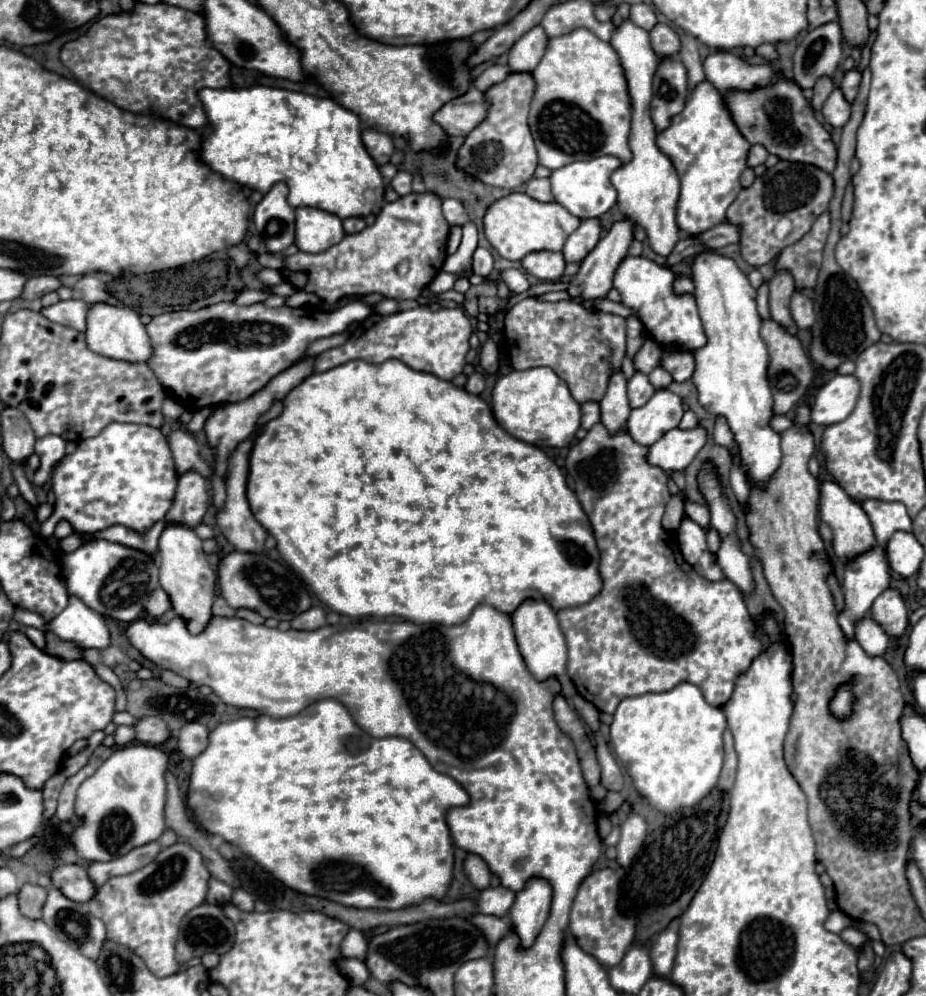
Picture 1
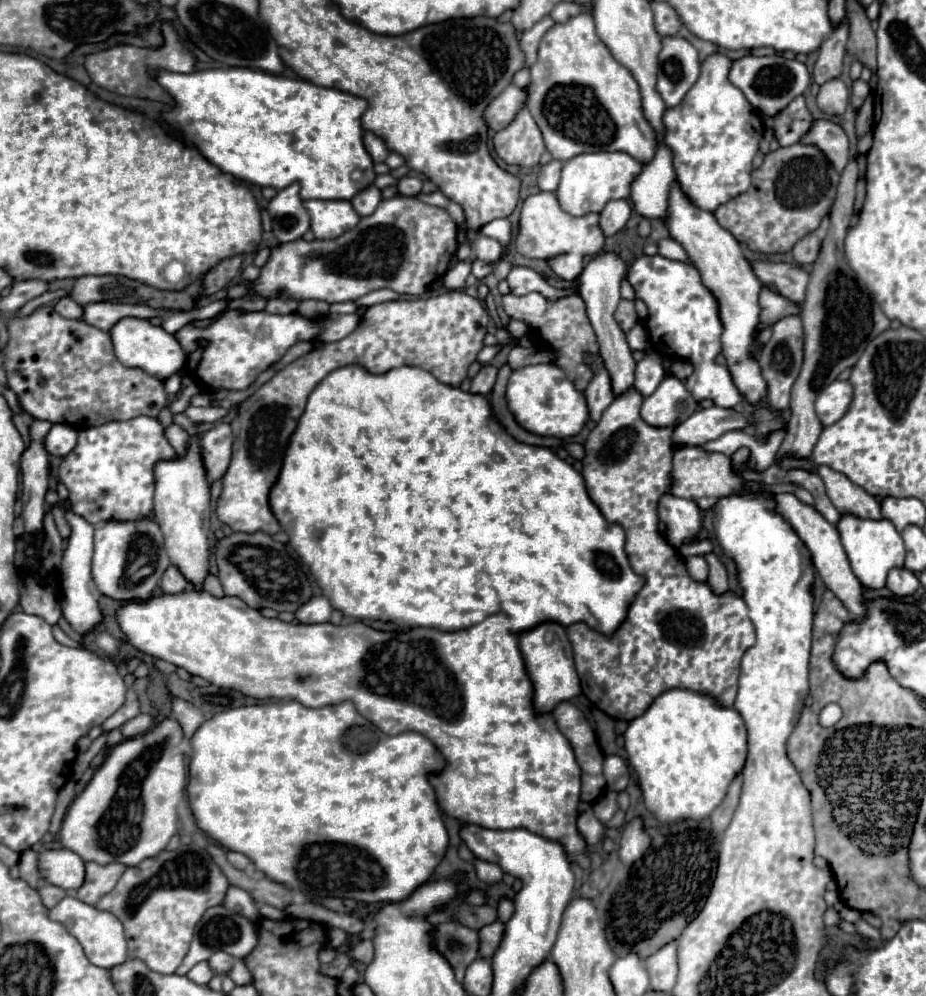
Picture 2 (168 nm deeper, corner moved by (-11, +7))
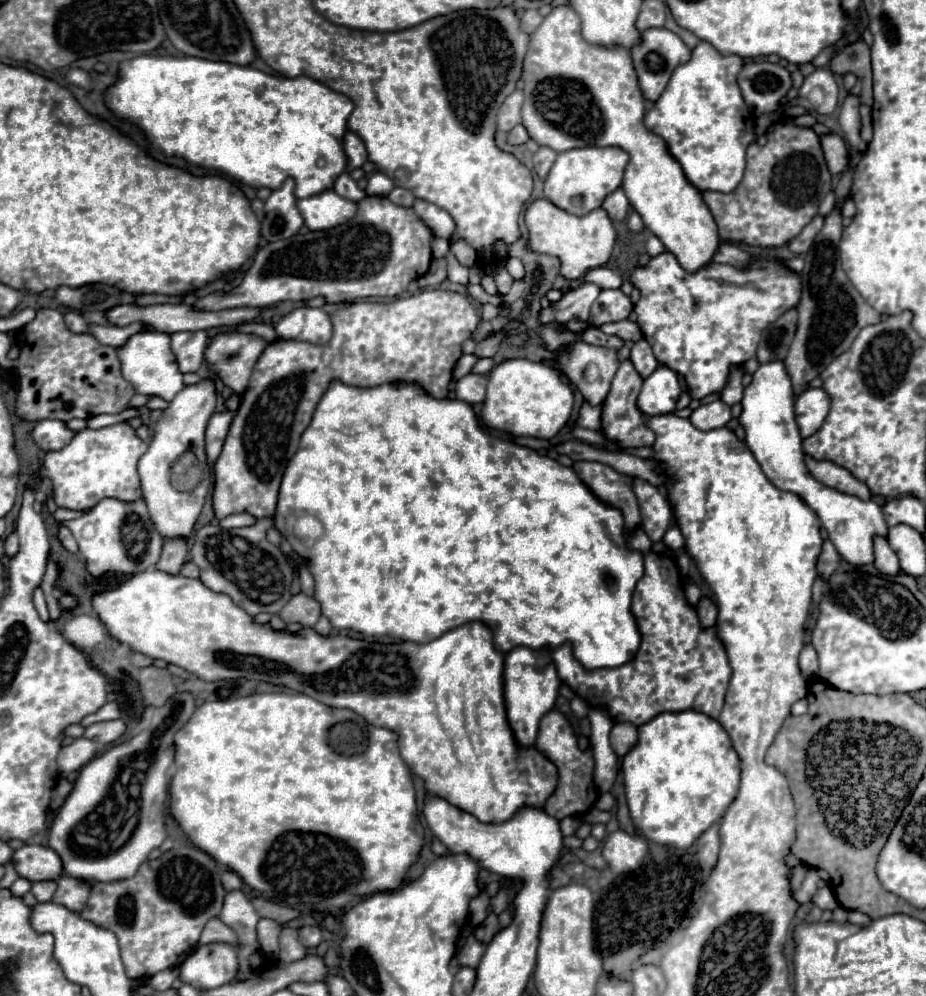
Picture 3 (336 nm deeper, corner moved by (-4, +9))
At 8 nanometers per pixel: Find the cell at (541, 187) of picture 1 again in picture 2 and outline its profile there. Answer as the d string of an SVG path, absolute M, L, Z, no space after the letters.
M550 160L548 164L544 164L540 168L540 172L538 172L540 190L554 192L558 188L558 182L560 182L560 170L562 170L562 162L560 160Z

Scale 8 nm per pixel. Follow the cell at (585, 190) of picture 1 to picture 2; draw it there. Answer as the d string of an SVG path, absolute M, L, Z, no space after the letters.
M592 152L578 154L564 162L562 178L556 190L560 206L572 216L584 216L590 212L600 212L606 202L630 196L630 186L640 174L642 164L626 152Z

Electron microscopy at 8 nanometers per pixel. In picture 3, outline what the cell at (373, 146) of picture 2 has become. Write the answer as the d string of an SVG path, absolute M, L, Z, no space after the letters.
M347 132L345 134L345 152L347 152L347 158L349 158L347 170L361 168L367 162L365 144L363 144L363 140L355 132Z

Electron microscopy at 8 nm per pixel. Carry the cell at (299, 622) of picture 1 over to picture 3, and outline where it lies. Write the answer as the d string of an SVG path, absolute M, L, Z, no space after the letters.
M299 592L287 602L287 606L279 612L279 616L285 622L299 622L301 626L315 626L321 616L321 606L313 596Z

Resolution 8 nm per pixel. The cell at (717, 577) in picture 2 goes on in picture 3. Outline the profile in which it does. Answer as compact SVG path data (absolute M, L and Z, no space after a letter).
M701 598L697 604L697 612L699 612L699 620L703 628L709 628L717 622L717 606L711 598Z

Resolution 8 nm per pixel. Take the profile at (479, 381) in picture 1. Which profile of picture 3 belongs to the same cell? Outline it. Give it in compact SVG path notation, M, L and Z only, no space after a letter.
M467 374L457 382L457 398L469 404L477 404L485 400L485 388L487 388L487 376L485 374Z

